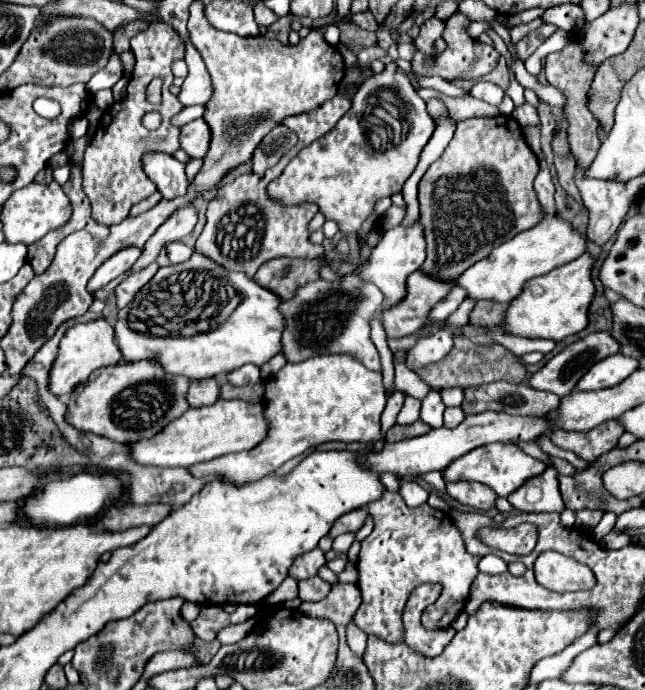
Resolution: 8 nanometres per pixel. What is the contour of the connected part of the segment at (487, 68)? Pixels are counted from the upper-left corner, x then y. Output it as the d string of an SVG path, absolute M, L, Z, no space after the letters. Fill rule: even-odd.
M454 13L452 17L448 17L446 19L446 29L442 33L442 39L446 41L446 49L440 53L440 57L434 63L428 63L426 57L420 51L416 51L412 61L410 61L412 63L412 71L416 75L438 75L444 81L482 79L484 75L488 75L496 67L500 53L494 47L490 47L486 43L480 43L478 39L472 39L468 35L468 25L470 25L470 19L464 13Z

